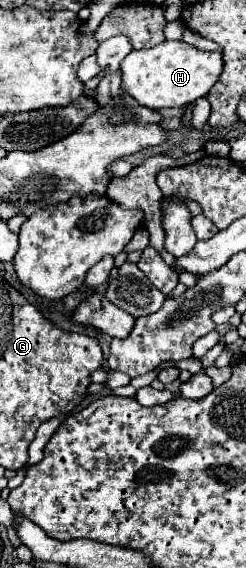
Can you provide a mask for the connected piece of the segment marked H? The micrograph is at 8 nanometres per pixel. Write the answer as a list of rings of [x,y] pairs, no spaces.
[[[163,41],[151,49],[131,51],[121,63],[121,85],[141,105],[149,109],[183,107],[203,97],[219,81],[223,57],[217,51],[201,51],[185,41]]]

